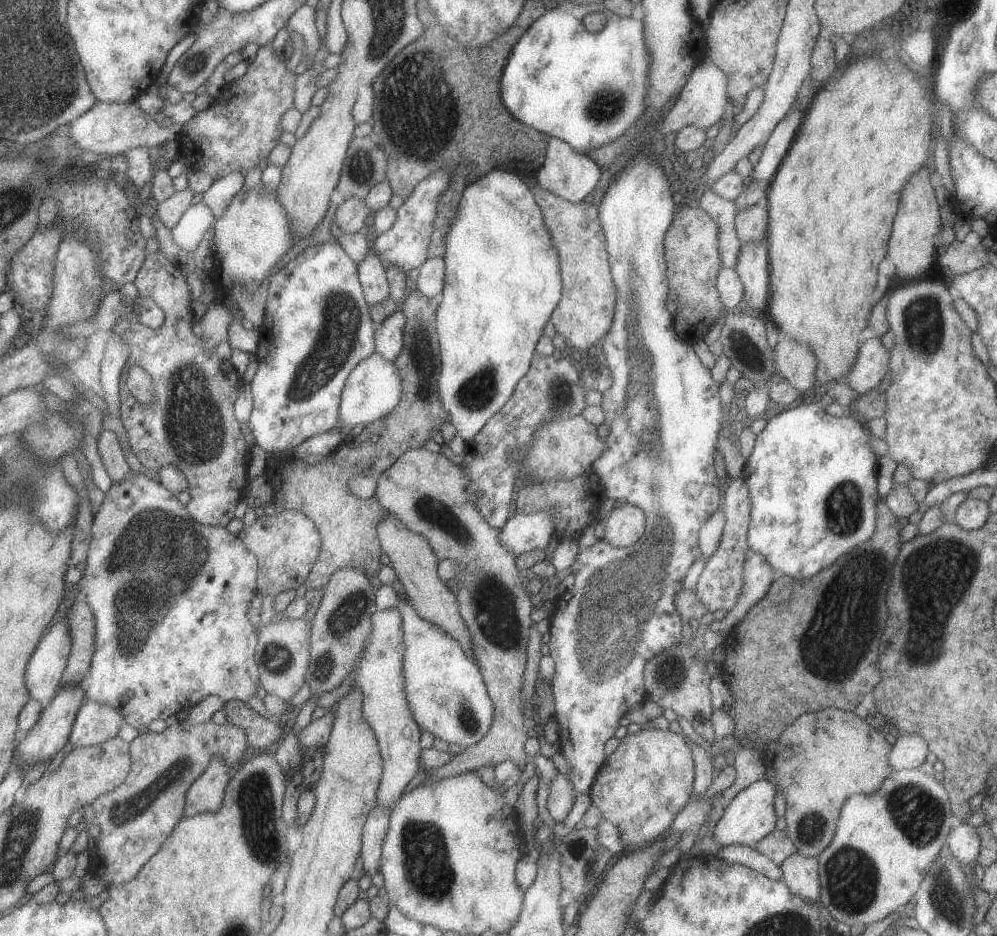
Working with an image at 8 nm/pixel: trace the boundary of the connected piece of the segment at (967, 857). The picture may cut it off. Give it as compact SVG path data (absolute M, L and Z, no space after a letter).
M956 822L947 838L949 850L960 863L976 862L981 849L981 840L974 826Z

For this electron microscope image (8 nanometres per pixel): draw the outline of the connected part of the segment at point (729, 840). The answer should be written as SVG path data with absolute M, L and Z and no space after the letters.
M767 778L741 790L726 806L720 820L714 825L712 834L719 846L754 845L776 828L776 812L774 811L775 788Z

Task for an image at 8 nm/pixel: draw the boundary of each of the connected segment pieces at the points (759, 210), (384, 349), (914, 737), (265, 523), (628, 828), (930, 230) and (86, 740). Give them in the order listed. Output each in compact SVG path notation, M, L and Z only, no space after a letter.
M752 205L739 210L735 220L738 238L742 243L757 243L766 236L768 219L769 210L766 207Z
M400 307L387 321L378 326L378 353L382 353L391 361L397 360L405 347L405 328L407 322L406 313Z
M916 733L900 734L889 752L889 761L894 771L913 769L928 758L928 743Z
M285 510L274 514L274 516L262 516L253 525L244 528L240 532L240 537L246 546L258 555L260 561L259 592L266 596L277 597L283 592L305 586L313 568L319 563L323 551L323 534L316 521L306 513L295 510Z
M650 726L635 734L628 733L619 740L616 750L608 756L598 771L589 796L592 804L602 811L603 818L618 827L626 846L632 844L643 848L669 833L672 819L693 795L694 778L695 763L686 736L683 733L676 734L670 729L656 729Z
M926 165L917 170L906 182L901 190L902 200L894 219L892 240L888 248L888 256L895 266L895 272L900 278L920 278L924 276L932 264L936 263L939 253L934 241L936 228L940 226L940 206L936 199L935 188L930 183L930 173Z
M89 699L79 712L79 717L76 721L73 735L71 736L71 742L74 748L91 747L108 742L118 737L120 728L126 723L128 722L123 707L113 707L108 703Z

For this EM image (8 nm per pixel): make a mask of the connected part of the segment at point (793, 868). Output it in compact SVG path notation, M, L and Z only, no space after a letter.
M799 852L790 855L781 864L783 880L795 894L812 902L820 902L821 882L817 857L802 856Z

